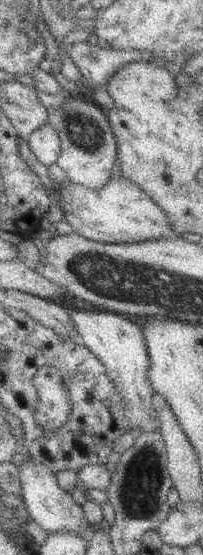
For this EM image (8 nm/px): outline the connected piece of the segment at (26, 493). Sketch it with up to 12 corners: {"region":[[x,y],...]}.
{"region":[[17,467],[26,512],[46,532],[88,538],[89,525],[55,474]]}

